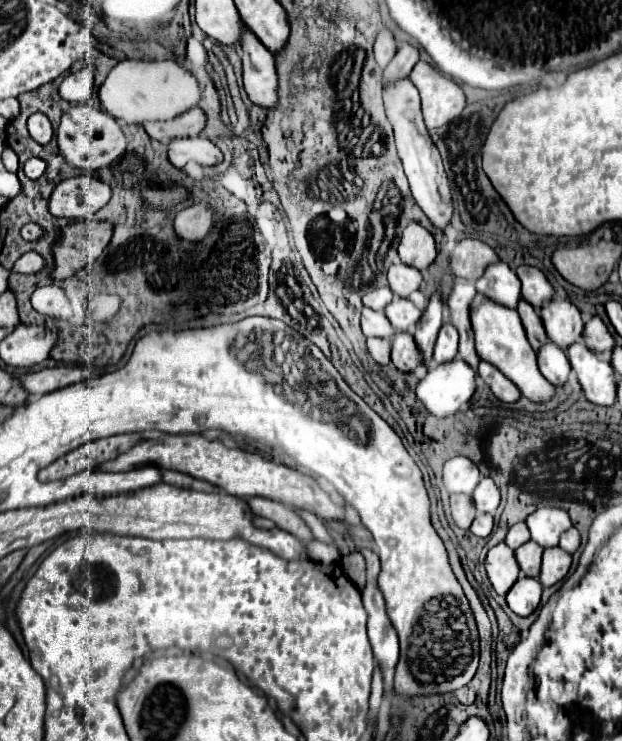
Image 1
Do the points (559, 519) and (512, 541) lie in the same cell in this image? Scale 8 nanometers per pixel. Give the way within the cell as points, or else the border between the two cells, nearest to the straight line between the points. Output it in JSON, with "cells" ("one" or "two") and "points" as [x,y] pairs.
{"cells":"two","points":[[525,522],[526,525],[529,527],[531,533],[531,540]]}

